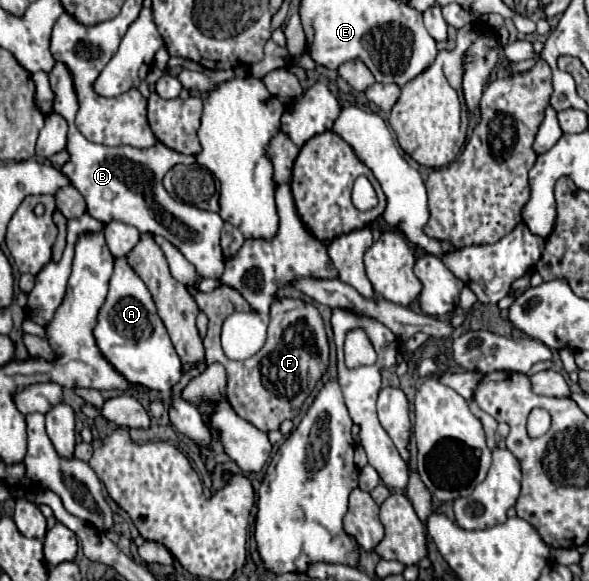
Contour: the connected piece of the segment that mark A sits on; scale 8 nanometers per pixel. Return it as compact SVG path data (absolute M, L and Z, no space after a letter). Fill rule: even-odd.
M127 258L115 260L115 270L109 282L109 294L97 314L93 328L95 344L105 360L113 364L129 382L141 384L151 392L171 394L173 386L181 380L181 362L171 344L165 324L161 322L153 296L137 272L129 266ZM135 342L135 344L129 344Z

